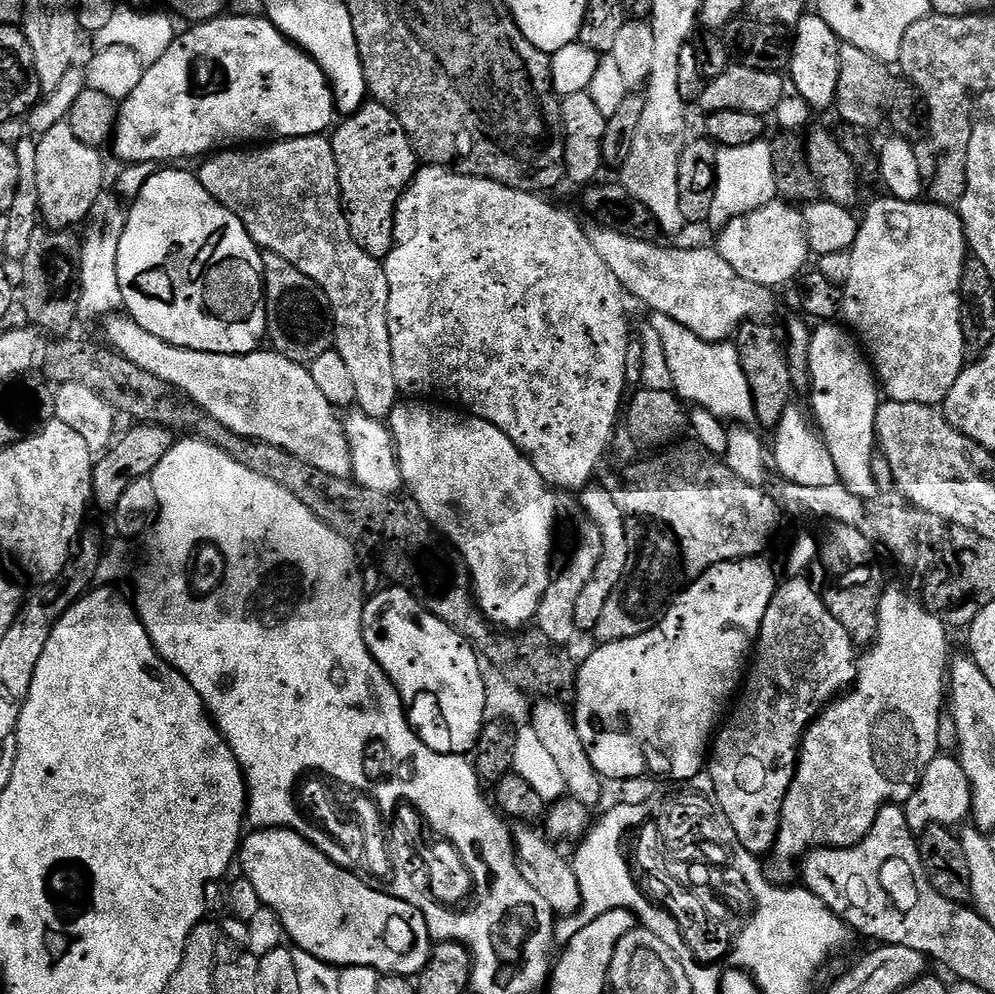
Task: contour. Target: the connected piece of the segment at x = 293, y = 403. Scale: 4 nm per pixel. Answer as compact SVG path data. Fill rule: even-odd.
M113 315L108 321L104 332L111 347L146 374L162 378L162 382L190 397L210 418L222 422L226 430L286 450L286 454L302 458L302 462L334 480L347 481L352 476L352 455L341 417L322 398L305 365L290 362L290 358L271 350L247 352L244 356L186 350L154 338L154 334L123 315Z

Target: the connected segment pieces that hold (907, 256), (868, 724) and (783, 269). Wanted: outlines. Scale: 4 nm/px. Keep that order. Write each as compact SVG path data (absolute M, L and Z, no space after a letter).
M883 199L874 201L865 210L864 220L862 216L859 221L860 229L856 235L856 241L853 242L850 249L850 278L842 285L842 320L854 333L855 339L862 345L863 351L870 357L870 363L878 377L879 387L888 400L940 406L950 394L954 382L958 382L958 374L966 367L966 359L964 360L966 349L964 331L962 330L962 314L960 313L962 303L960 287L962 286L964 263L970 259L970 249L964 233L964 223L960 220L959 211L944 208L941 204Z
M900 588L883 589L880 598L880 609L878 610L878 632L876 641L867 649L868 652L859 657L858 667L856 669L856 683L843 693L839 698L832 701L815 720L812 721L808 728L808 733L804 735L804 740L800 744L800 761L796 763L796 773L794 774L794 782L790 786L790 790L784 799L782 806L782 814L780 815L780 829L776 835L775 855L780 855L784 860L792 860L803 857L809 850L818 848L831 848L833 850L852 850L859 845L862 838L866 838L866 834L874 826L874 822L878 818L878 814L888 804L905 805L908 799L914 794L914 790L918 786L920 776L926 770L926 766L930 766L930 762L934 762L934 758L941 751L938 740L939 722L942 713L946 708L946 677L950 667L950 655L948 656L948 635L949 629L946 627L945 621L941 617L933 615L929 612L919 599L907 596Z
M773 202L762 206L757 212L747 212L745 216L734 218L719 229L718 236L720 241L715 241L714 247L720 256L726 258L726 262L730 262L730 266L742 278L746 278L746 282L761 284L769 290L776 290L779 284L784 284L787 280L795 281L805 271L804 263L810 257L801 209L787 202Z

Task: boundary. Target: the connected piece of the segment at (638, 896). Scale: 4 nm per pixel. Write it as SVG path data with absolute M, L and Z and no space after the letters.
M604 815L600 822L595 823L585 836L579 841L572 865L575 870L575 877L578 878L579 892L582 894L582 902L579 910L572 916L565 916L555 921L555 934L553 939L557 945L563 946L574 938L583 927L590 922L600 918L610 910L626 909L634 913L639 925L652 934L657 935L666 946L673 950L676 957L682 964L689 964L690 954L686 954L682 942L680 942L679 924L669 915L667 910L654 910L644 901L645 893L636 886L632 872L627 864L626 856L617 849L618 831L621 828L621 821L612 820L611 816Z

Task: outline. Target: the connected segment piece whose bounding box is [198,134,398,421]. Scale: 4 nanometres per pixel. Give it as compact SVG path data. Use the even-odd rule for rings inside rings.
M324 134L280 138L263 146L221 150L209 155L201 164L204 165L198 168L198 175L202 186L206 186L206 190L219 204L226 206L226 210L240 219L257 248L286 258L290 266L298 266L298 270L302 270L302 274L306 274L306 278L314 281L326 294L336 323L334 350L342 354L352 375L355 407L370 418L387 421L398 403L388 325L390 286L386 282L383 263L366 254L366 250L362 250L362 246L358 246L350 234L344 204L340 200L338 166L331 139Z

